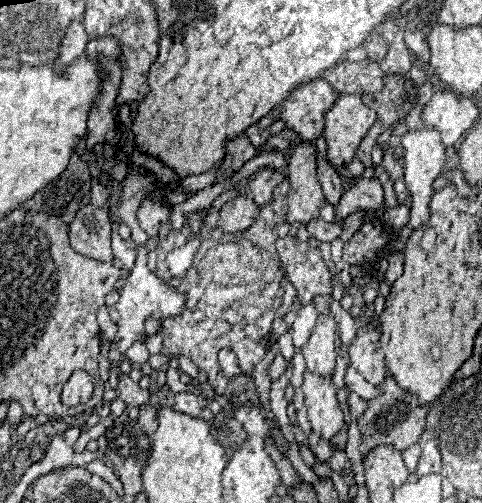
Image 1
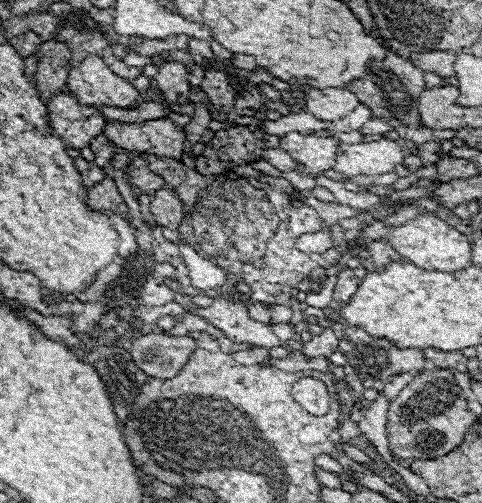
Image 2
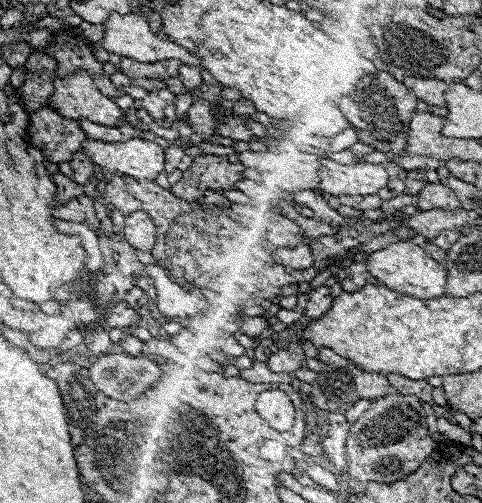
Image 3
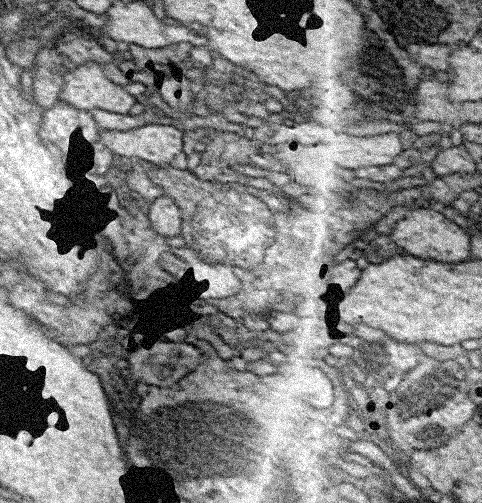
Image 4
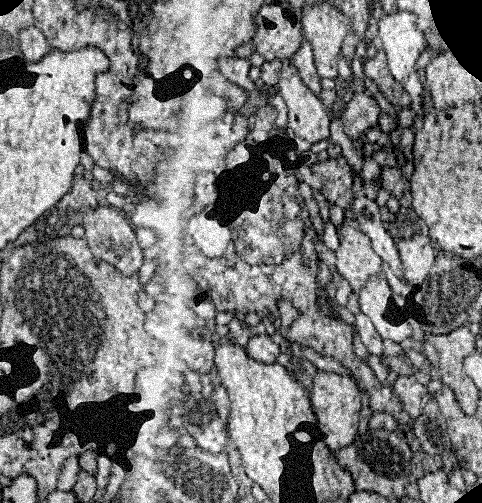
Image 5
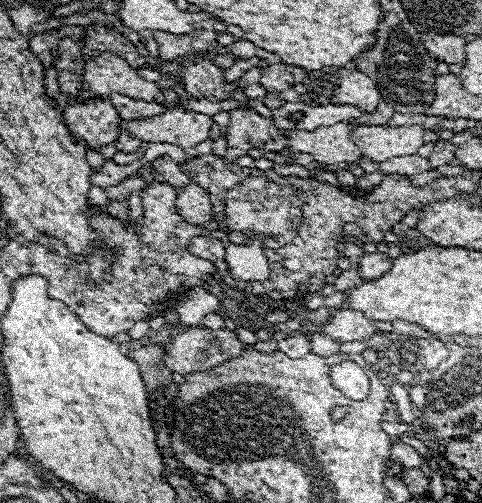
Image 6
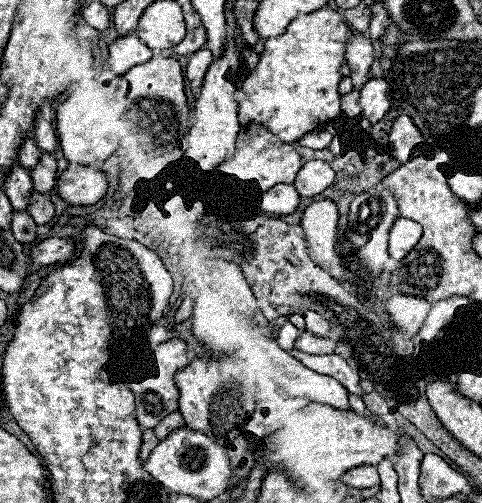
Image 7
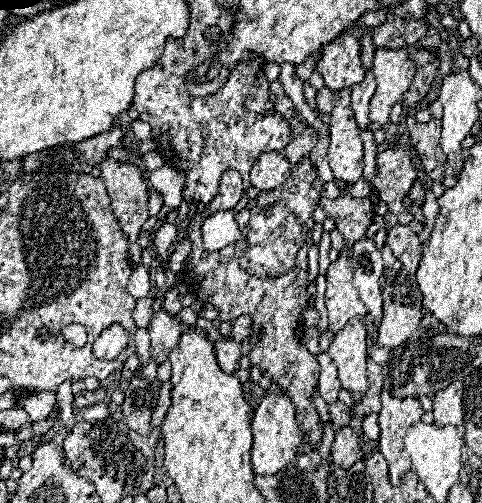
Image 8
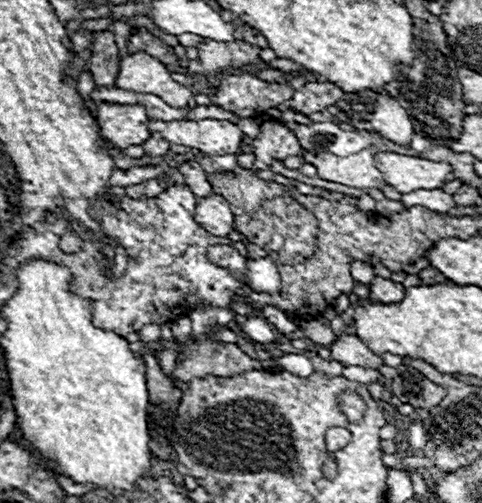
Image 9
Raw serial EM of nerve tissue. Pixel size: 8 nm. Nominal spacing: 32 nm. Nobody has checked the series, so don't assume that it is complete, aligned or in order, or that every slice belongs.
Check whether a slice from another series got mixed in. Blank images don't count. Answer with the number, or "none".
7

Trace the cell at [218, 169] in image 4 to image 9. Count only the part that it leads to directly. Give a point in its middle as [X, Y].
[274, 141]

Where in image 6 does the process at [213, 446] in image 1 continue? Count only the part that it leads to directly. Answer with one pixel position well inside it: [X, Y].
[449, 291]

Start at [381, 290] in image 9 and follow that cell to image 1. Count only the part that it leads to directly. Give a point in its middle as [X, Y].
[186, 404]

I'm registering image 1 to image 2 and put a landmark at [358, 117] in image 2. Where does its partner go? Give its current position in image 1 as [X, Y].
[360, 386]

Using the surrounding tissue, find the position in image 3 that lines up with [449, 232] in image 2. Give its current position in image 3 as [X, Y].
[427, 260]

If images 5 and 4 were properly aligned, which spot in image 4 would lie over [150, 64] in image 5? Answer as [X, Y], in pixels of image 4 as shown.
[26, 250]

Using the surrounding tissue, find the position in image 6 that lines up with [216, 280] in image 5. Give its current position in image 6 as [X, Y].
[292, 280]

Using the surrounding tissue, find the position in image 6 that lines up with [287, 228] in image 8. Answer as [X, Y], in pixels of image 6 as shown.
[251, 193]

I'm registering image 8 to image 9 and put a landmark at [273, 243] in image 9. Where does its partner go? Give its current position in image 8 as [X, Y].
[253, 234]

